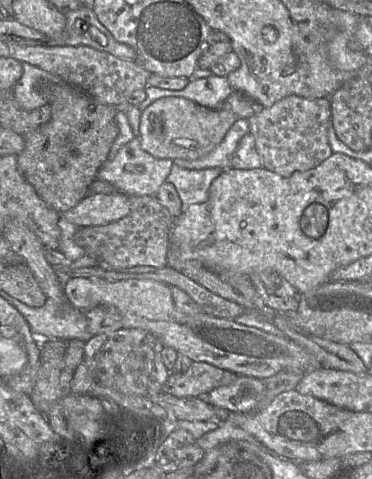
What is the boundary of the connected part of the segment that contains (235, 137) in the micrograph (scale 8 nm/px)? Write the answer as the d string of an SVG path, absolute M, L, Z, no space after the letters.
M237 119L230 127L223 140L206 156L194 159L175 159L173 164L182 168L200 170L206 168L232 168L231 159L242 137L250 133L248 119Z

